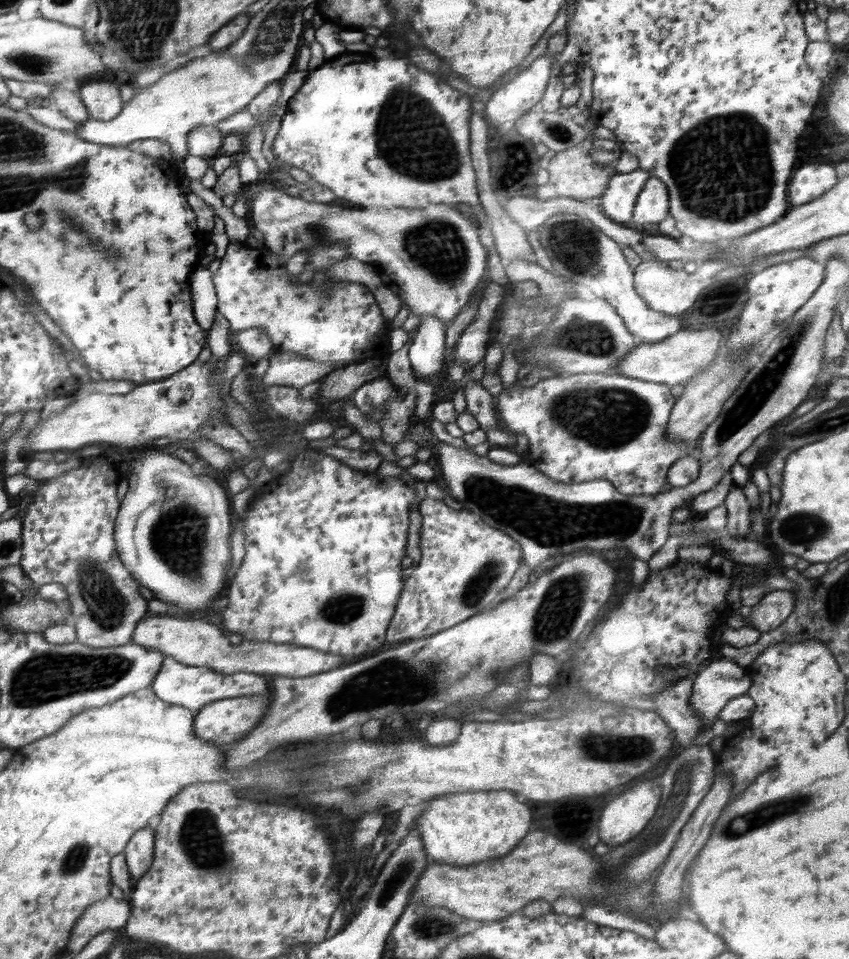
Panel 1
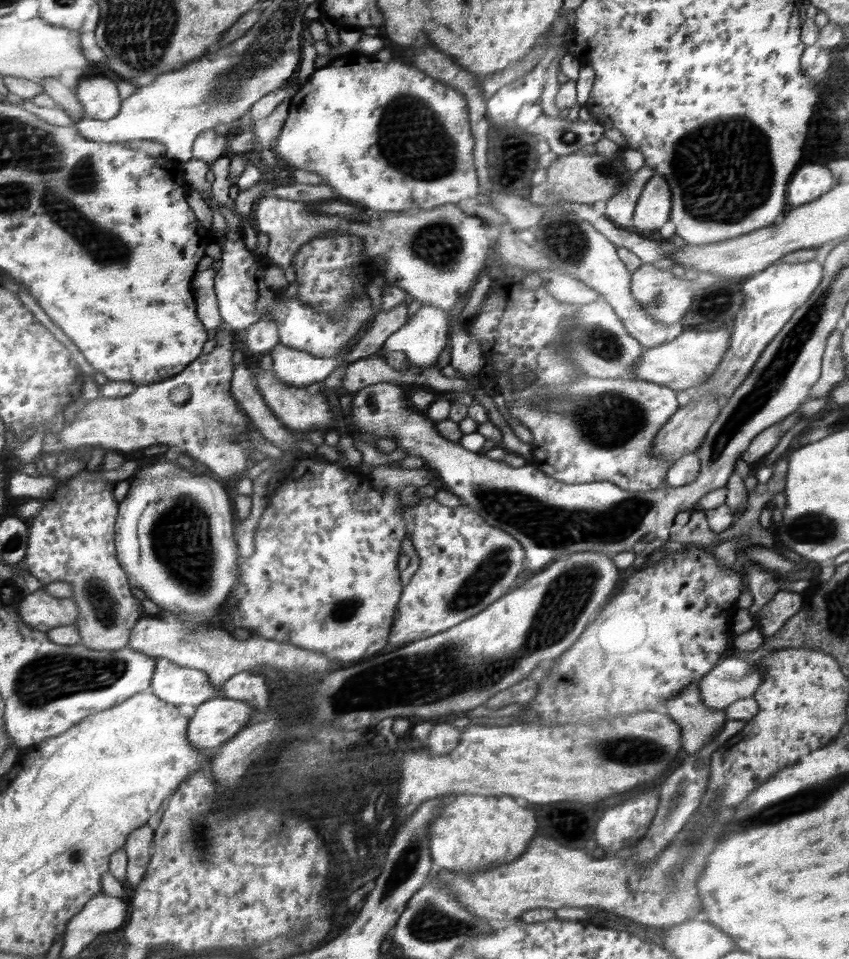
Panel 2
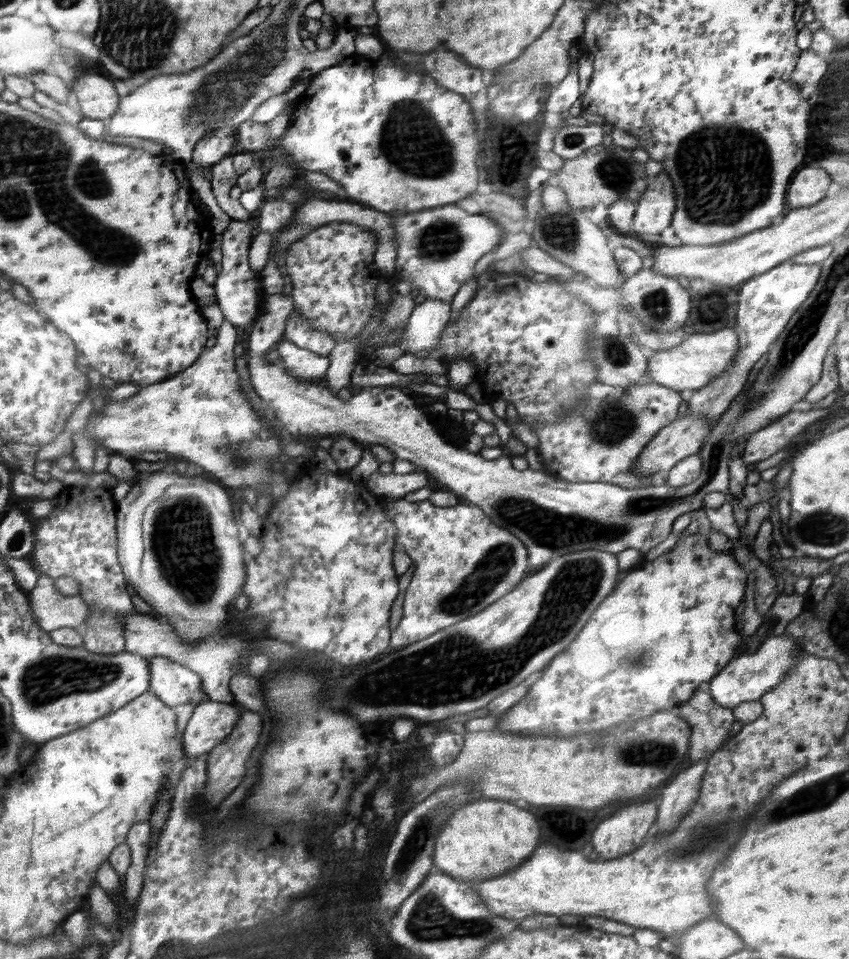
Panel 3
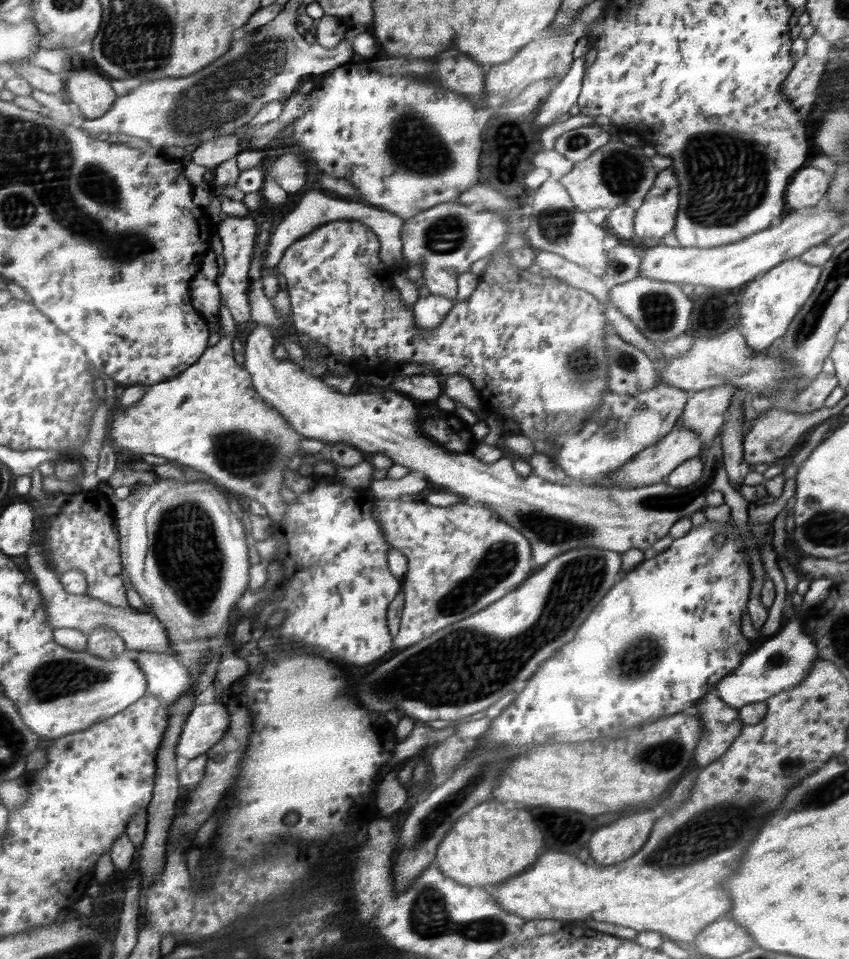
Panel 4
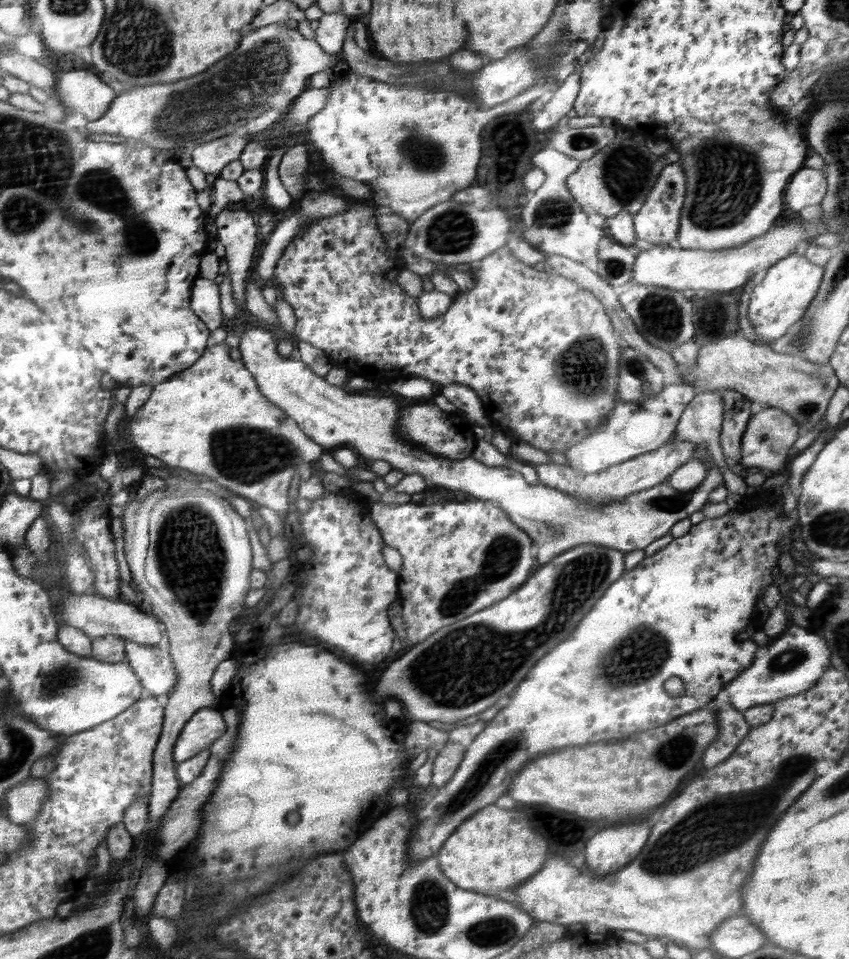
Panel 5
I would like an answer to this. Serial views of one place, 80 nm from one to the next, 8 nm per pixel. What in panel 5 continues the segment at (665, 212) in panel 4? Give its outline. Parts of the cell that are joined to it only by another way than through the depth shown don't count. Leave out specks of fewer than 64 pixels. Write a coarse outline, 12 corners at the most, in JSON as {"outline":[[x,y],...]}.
{"outline":[[683,164],[664,166],[633,216],[637,238],[668,245],[686,192]]}

